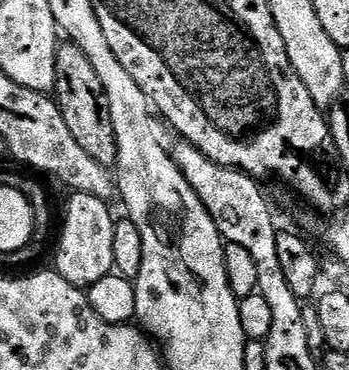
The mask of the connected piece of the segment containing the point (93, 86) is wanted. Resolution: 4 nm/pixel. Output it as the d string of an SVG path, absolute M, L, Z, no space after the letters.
M69 42L61 43L56 58L57 82L54 98L63 110L68 130L88 156L107 169L113 169L118 163L116 150L116 130L112 130L112 114L108 114L108 98L104 86L100 83L91 62L79 47Z

